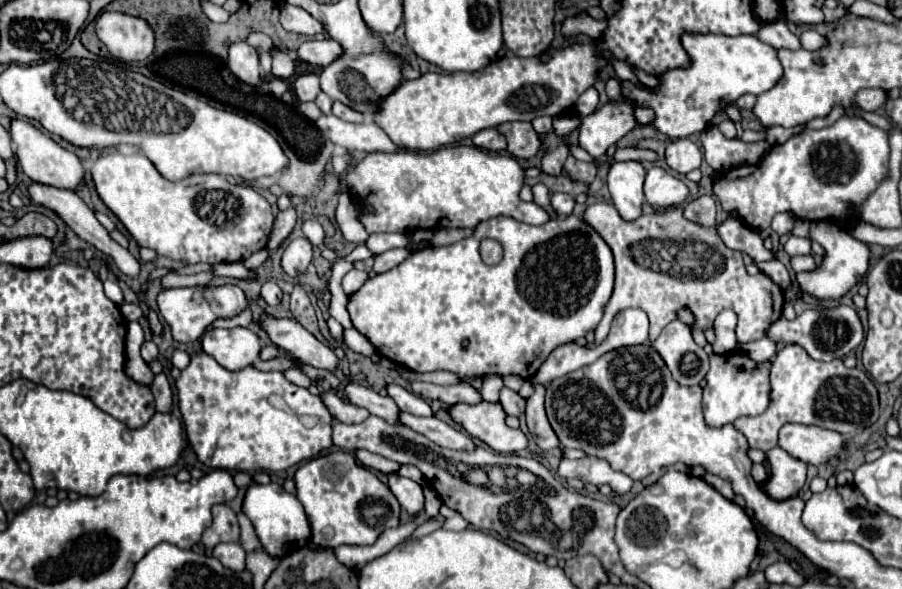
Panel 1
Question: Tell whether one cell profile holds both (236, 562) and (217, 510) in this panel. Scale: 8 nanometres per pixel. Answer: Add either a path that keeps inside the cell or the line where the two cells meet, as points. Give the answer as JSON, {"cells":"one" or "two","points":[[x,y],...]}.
{"cells":"two","points":[[209,552],[213,550],[213,548],[216,547],[218,543],[240,542]]}

